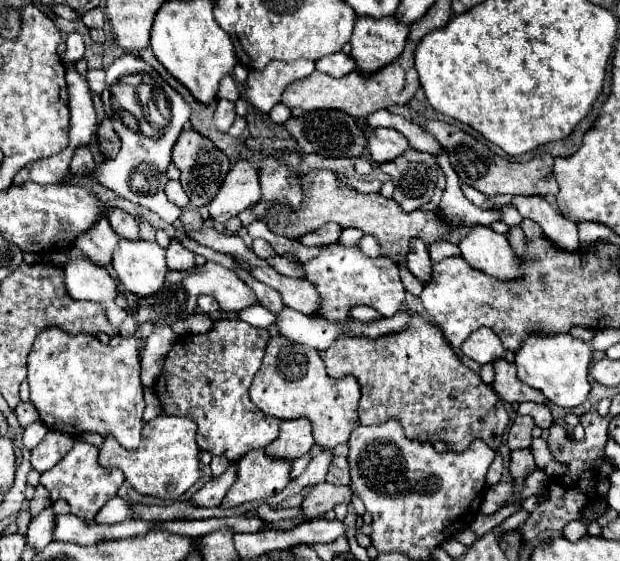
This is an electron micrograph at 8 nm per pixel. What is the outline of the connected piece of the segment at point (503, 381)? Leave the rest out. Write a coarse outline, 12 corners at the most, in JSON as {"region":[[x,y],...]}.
{"region":[[506,359],[492,361],[492,389],[508,403],[544,403]]}

